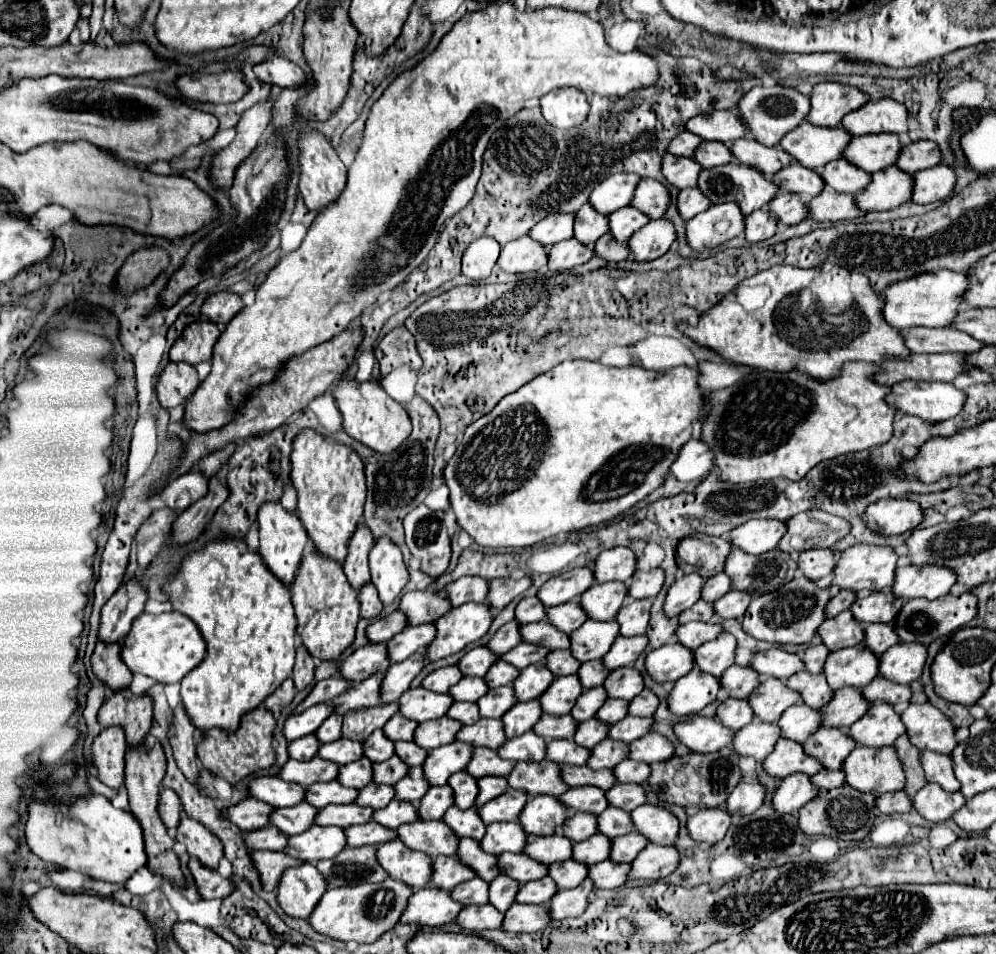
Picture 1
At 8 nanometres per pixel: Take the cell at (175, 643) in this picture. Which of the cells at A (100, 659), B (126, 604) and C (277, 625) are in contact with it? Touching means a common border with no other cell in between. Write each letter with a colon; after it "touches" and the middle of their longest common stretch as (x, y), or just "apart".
A: touches (122, 660)
B: touches (130, 627)
C: touches (202, 638)

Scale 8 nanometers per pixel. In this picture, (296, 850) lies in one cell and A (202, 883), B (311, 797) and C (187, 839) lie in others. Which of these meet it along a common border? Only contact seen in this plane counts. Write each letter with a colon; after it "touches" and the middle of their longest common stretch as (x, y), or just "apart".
A: apart
B: apart
C: apart

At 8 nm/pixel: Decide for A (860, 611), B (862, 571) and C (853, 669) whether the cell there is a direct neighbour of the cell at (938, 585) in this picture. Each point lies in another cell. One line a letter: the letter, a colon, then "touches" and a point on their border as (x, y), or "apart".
A: touches (895, 596)
B: touches (894, 580)
C: apart

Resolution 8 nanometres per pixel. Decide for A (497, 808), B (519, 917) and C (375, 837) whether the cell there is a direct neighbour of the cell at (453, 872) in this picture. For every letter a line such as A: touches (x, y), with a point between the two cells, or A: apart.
A: apart
B: apart
C: apart

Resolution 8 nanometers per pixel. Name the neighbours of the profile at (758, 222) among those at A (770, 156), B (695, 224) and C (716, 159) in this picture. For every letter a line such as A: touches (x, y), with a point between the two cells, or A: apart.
A: apart
B: touches (743, 224)
C: apart

